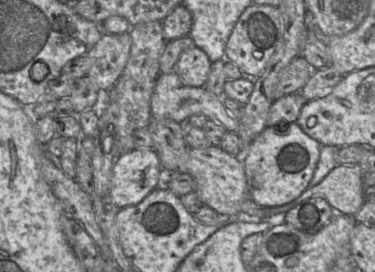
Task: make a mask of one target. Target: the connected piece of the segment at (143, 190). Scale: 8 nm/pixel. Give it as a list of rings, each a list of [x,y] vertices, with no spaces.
[[[139,148],[120,155],[110,182],[113,203],[121,208],[137,205],[159,186],[164,186],[164,170],[154,149]]]

